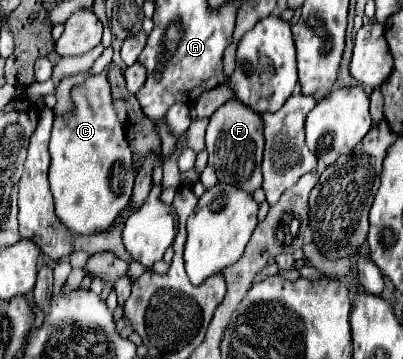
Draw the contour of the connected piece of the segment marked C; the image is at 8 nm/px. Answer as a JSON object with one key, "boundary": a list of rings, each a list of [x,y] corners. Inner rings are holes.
{"boundary":[[[108,70],[88,76],[70,90],[74,108],[54,116],[50,136],[50,190],[56,204],[56,216],[74,234],[104,232],[130,202],[134,172],[132,150],[126,132],[116,116]]]}

